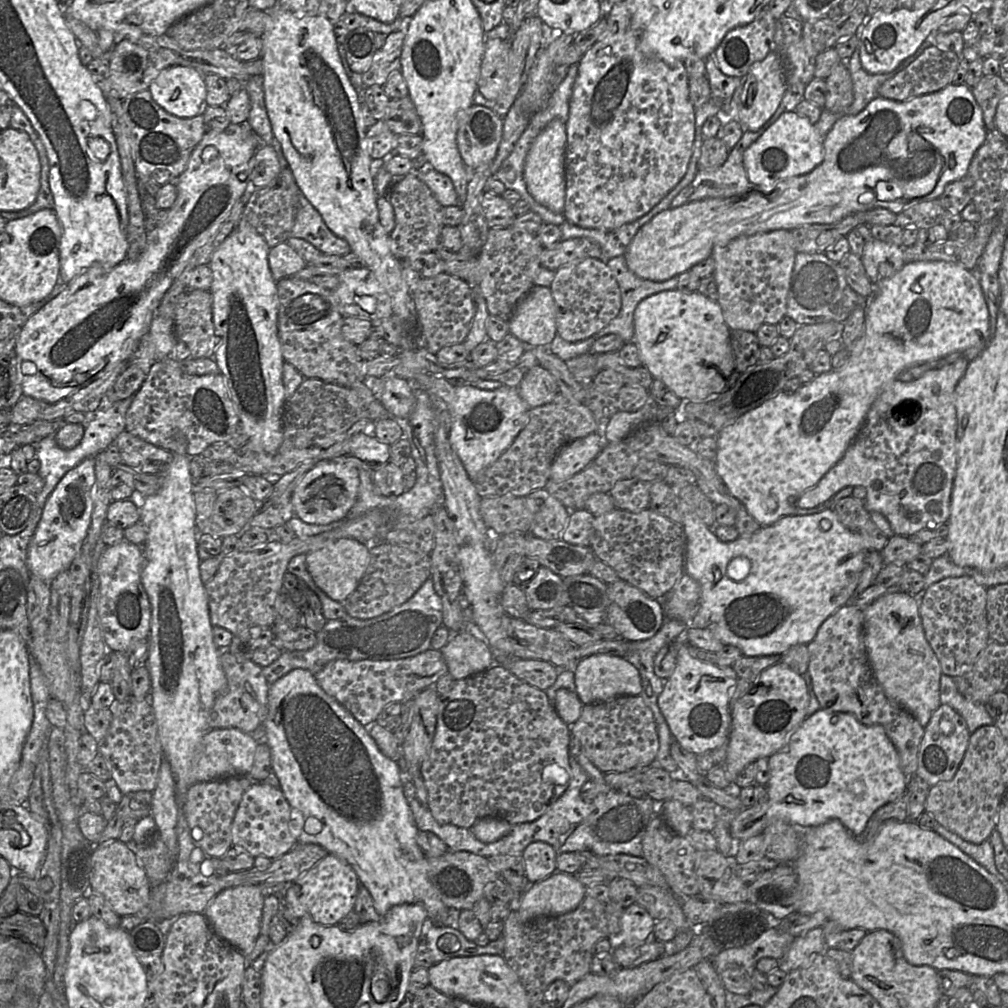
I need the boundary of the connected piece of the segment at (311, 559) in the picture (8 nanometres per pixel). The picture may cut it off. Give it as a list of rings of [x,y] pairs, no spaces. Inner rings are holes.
[[[338,539],[306,554],[307,570],[315,584],[332,600],[342,604],[356,590],[369,562],[369,545],[355,539]]]

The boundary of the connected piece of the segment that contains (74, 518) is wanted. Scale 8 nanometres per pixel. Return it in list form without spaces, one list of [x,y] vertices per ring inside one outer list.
[[[86,458],[62,477],[45,503],[41,519],[27,550],[27,567],[30,574],[39,577],[45,583],[50,583],[51,585],[52,581],[60,572],[68,570],[82,548],[92,520],[94,484],[95,458]]]

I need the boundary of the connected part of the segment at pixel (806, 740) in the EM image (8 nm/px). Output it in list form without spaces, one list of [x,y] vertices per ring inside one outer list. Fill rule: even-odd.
[[[820,709],[807,716],[789,738],[787,747],[768,758],[770,779],[767,798],[736,813],[729,832],[734,840],[761,835],[776,820],[802,827],[819,826],[828,820],[839,820],[855,837],[860,836],[873,813],[886,803],[903,795],[907,777],[900,767],[898,753],[881,725],[866,726],[852,714]]]

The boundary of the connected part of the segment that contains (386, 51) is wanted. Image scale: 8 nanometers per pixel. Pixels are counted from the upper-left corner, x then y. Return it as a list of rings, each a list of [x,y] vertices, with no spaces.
[[[403,29],[387,35],[383,47],[376,51],[370,68],[361,74],[365,87],[383,86],[392,71],[401,70],[401,55],[405,36],[406,33]]]

